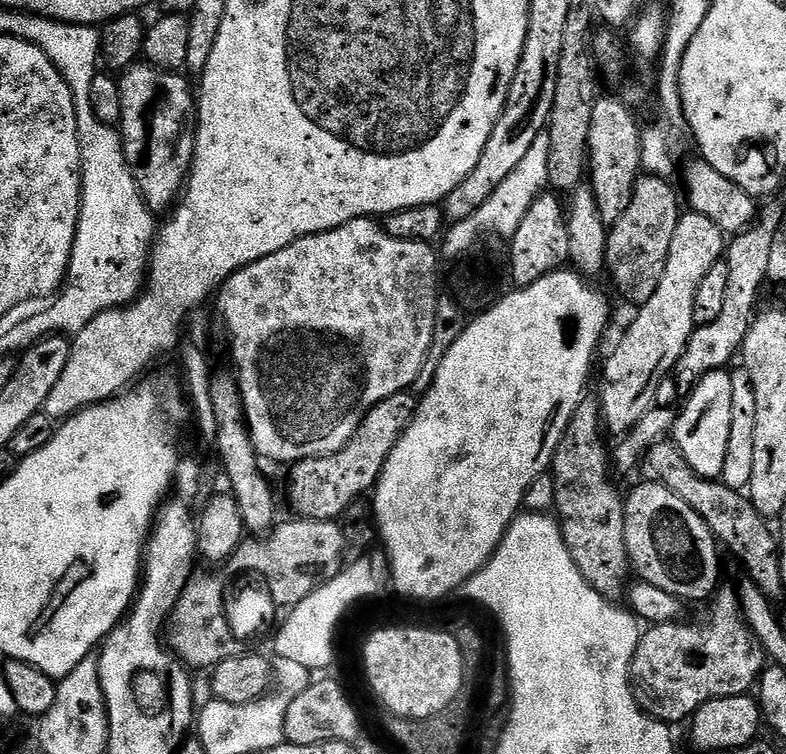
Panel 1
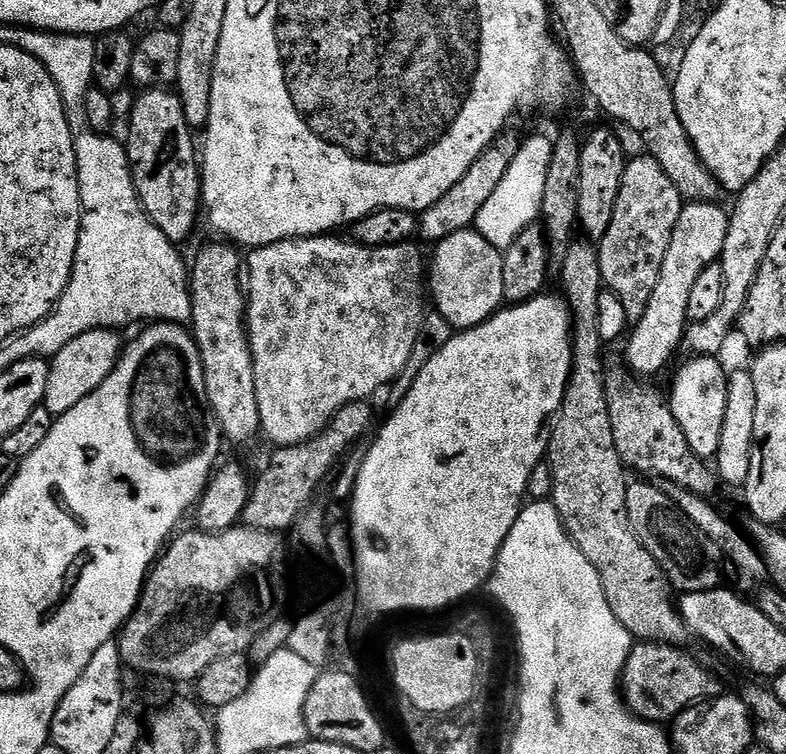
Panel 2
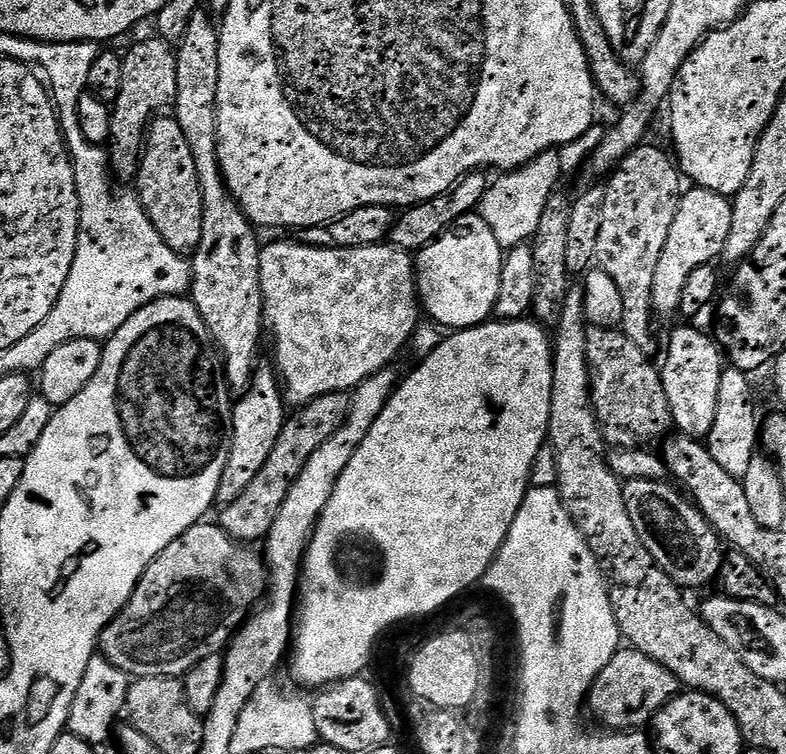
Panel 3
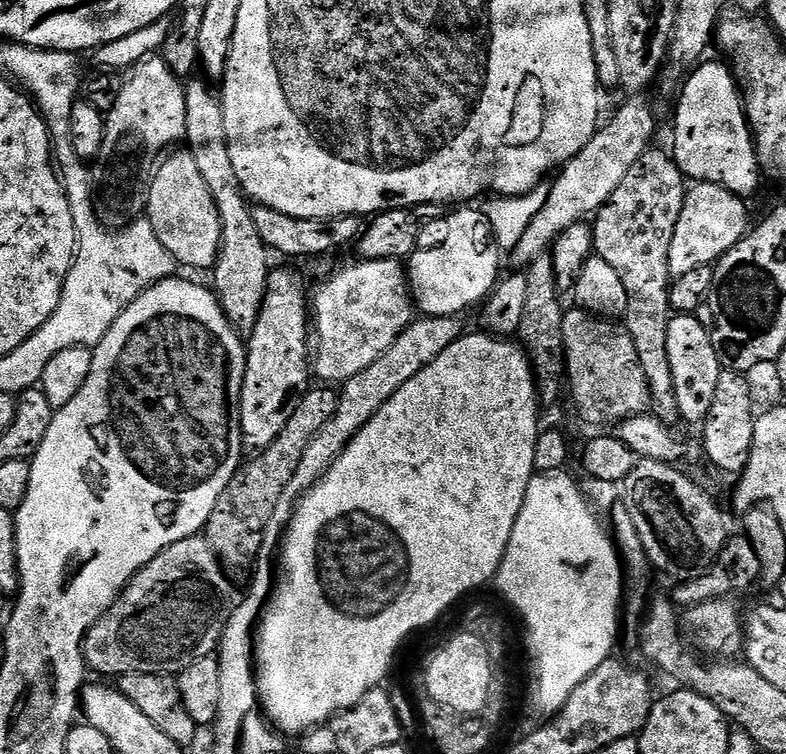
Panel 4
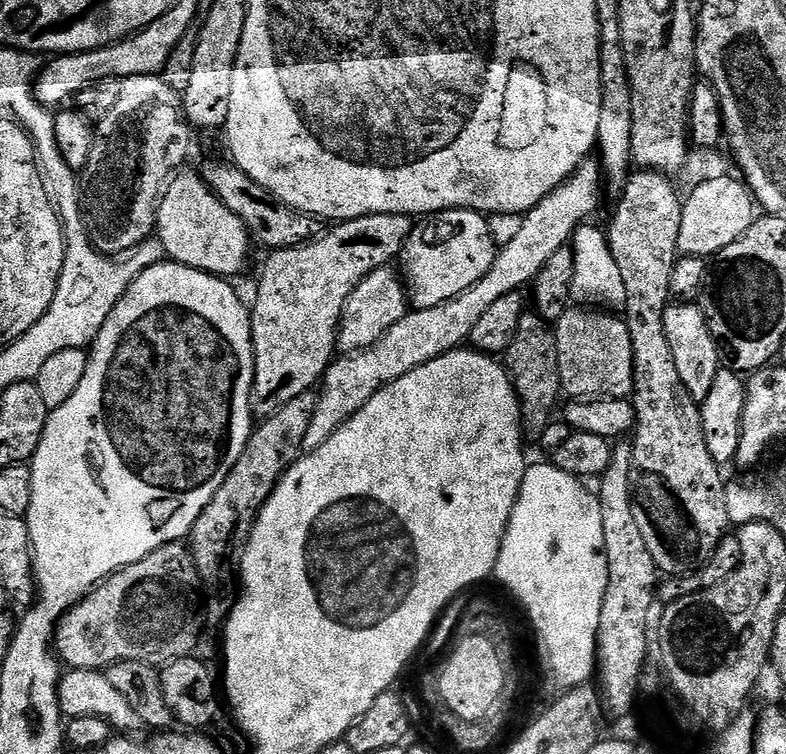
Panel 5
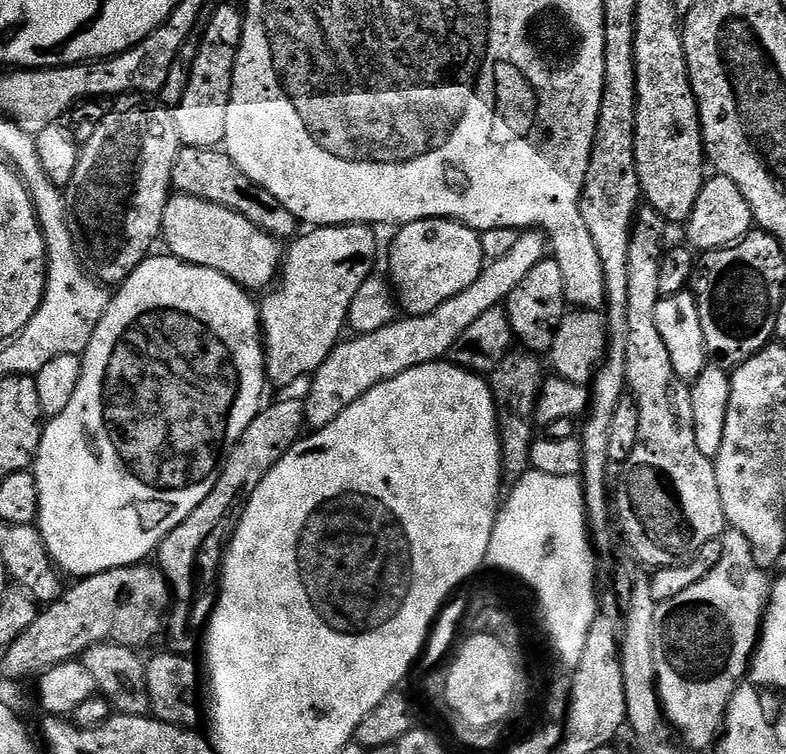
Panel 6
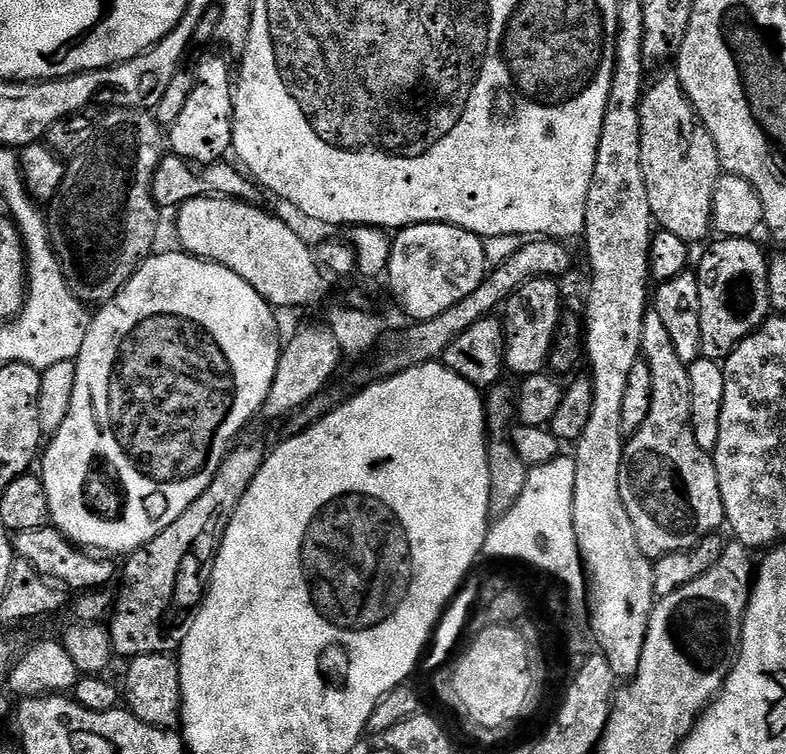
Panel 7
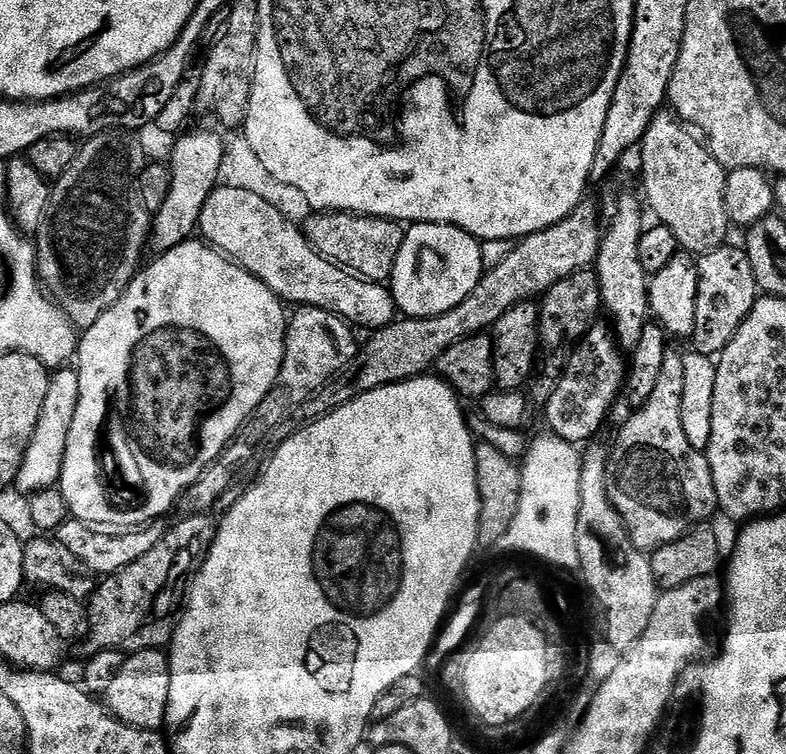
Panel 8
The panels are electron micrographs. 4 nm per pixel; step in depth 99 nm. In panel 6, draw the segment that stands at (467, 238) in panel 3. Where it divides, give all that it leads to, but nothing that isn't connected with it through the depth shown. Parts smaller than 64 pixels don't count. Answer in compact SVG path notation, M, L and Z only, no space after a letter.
M416 220L397 232L400 233L393 238L392 249L386 252L387 275L399 307L409 316L430 314L430 310L454 298L454 294L462 294L484 269L486 261L480 233L459 220Z

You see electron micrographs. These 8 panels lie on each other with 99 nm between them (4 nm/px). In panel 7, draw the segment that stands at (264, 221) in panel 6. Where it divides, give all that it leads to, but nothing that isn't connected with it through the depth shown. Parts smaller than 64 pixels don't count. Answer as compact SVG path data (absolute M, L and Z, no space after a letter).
M161 155L158 166L154 170L154 182L152 183L152 197L157 209L178 210L186 202L199 196L222 196L226 200L241 200L244 204L263 205L264 196L266 197L265 189L261 188L251 175L241 171L235 163L232 163L233 165L228 163L205 164L195 168L180 156Z

